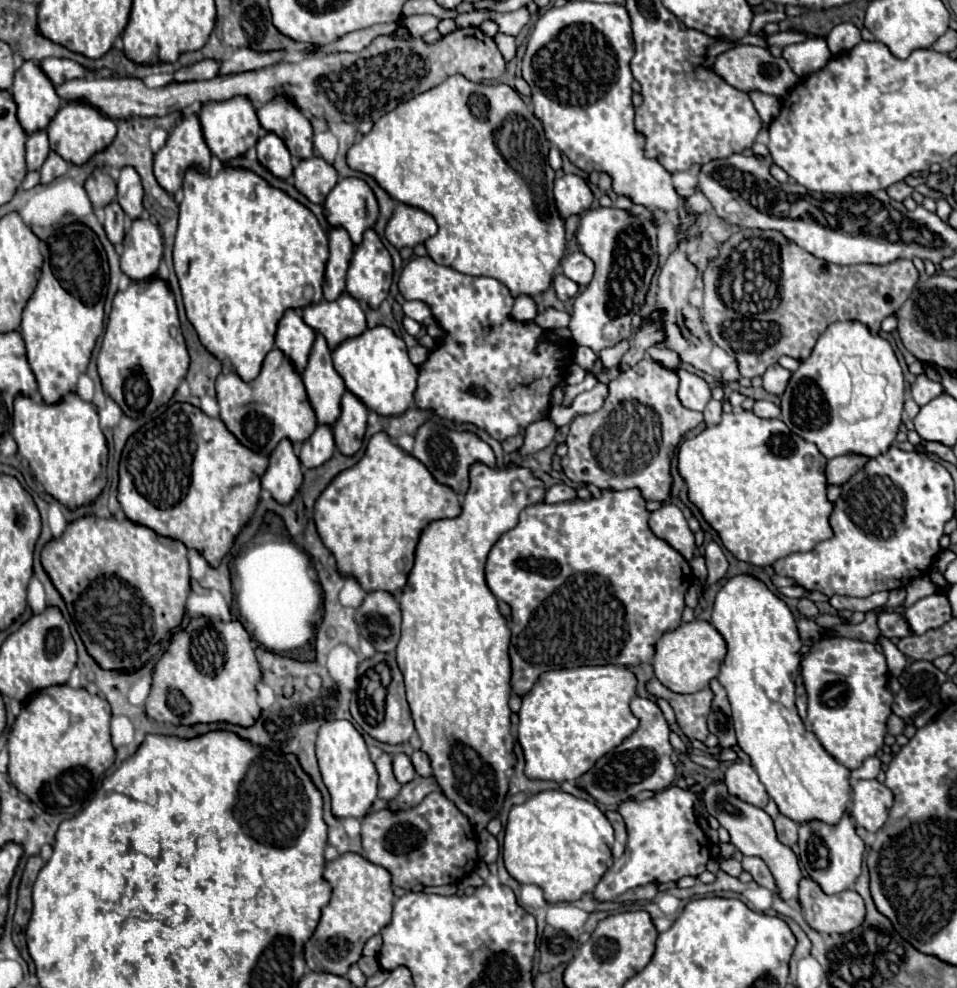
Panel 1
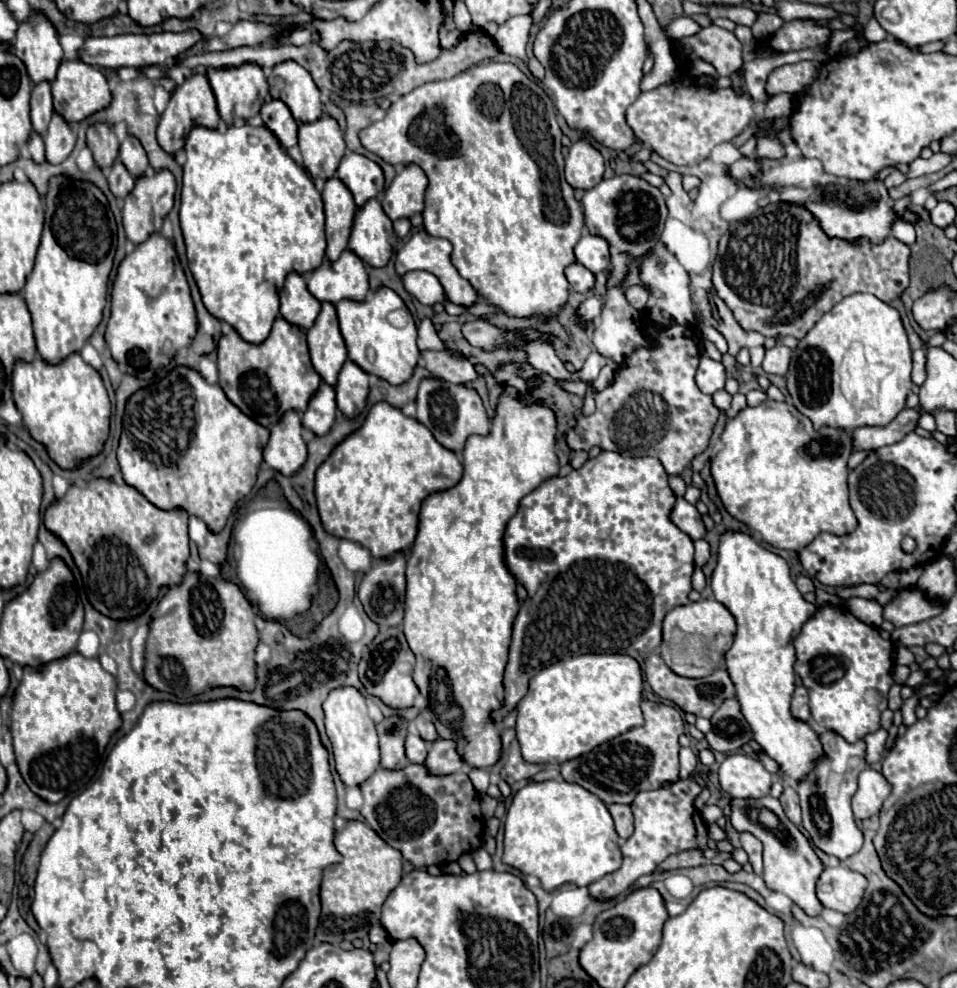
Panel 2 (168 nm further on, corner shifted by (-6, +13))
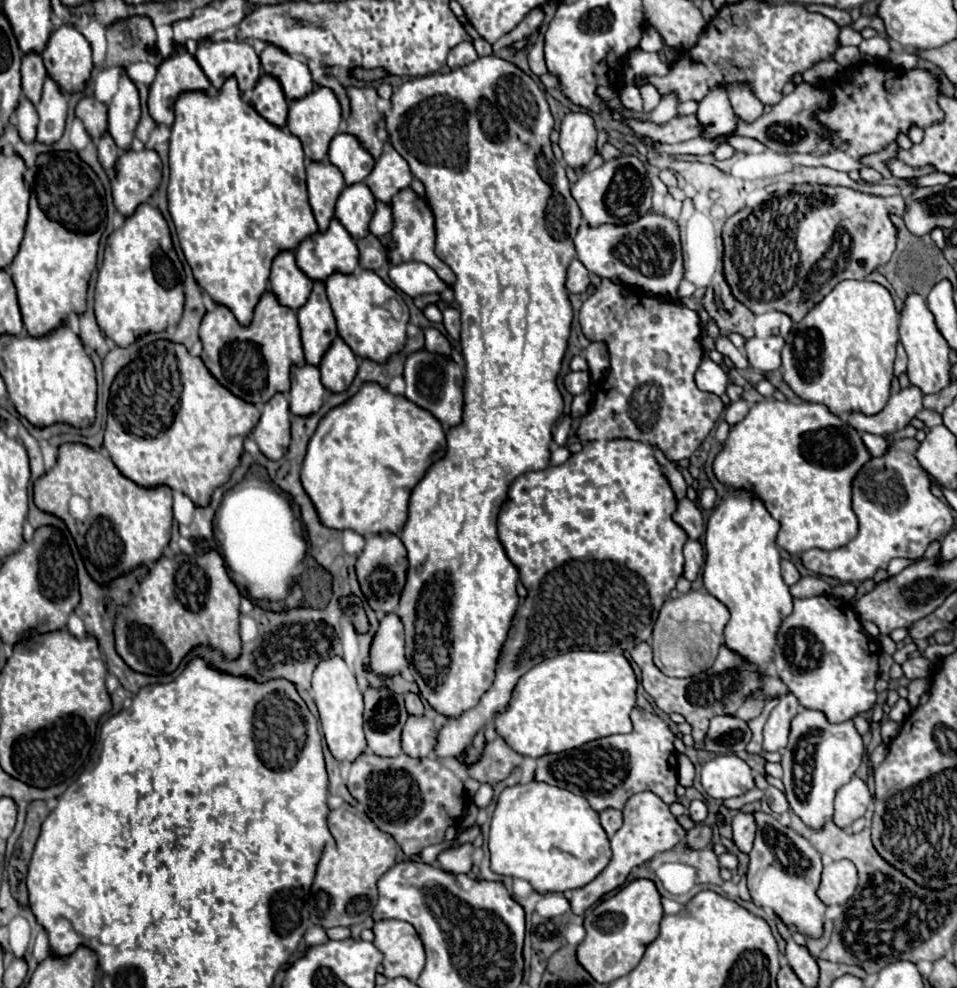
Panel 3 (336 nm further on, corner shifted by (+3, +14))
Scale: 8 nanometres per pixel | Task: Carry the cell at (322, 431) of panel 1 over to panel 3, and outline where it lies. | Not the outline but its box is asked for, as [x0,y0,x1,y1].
[289,364,325,416]

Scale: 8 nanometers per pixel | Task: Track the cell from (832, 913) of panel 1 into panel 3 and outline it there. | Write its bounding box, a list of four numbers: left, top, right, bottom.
[817,860,857,904]

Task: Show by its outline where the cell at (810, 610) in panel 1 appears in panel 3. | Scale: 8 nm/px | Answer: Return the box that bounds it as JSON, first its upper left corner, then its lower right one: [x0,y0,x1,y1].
[781,560,801,584]

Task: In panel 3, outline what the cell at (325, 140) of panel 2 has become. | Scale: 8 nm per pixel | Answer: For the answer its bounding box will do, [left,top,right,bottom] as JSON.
[287,86,341,162]

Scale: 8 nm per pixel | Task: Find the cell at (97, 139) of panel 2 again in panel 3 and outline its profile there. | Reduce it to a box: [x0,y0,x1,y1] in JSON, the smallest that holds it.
[75,96,107,140]

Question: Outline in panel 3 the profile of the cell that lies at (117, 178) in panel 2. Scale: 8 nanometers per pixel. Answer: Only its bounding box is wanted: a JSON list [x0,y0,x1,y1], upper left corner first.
[97,132,119,170]

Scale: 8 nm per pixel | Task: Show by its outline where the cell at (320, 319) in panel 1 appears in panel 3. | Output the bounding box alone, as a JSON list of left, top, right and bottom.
[295,218,359,280]

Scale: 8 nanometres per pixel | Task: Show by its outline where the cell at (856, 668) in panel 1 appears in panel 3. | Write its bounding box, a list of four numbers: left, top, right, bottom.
[773,596,879,722]

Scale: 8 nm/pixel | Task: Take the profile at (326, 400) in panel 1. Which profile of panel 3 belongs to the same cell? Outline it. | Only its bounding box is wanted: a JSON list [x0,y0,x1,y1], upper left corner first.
[297,280,337,366]

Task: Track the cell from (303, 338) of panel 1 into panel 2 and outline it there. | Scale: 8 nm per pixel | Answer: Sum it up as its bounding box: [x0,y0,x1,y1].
[280,273,320,331]

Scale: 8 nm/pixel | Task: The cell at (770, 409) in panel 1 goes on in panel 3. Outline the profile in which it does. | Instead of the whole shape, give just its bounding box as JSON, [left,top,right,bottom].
[725,400,749,426]

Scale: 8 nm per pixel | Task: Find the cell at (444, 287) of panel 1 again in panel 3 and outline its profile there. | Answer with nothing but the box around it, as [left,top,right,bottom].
[387,188,455,286]

